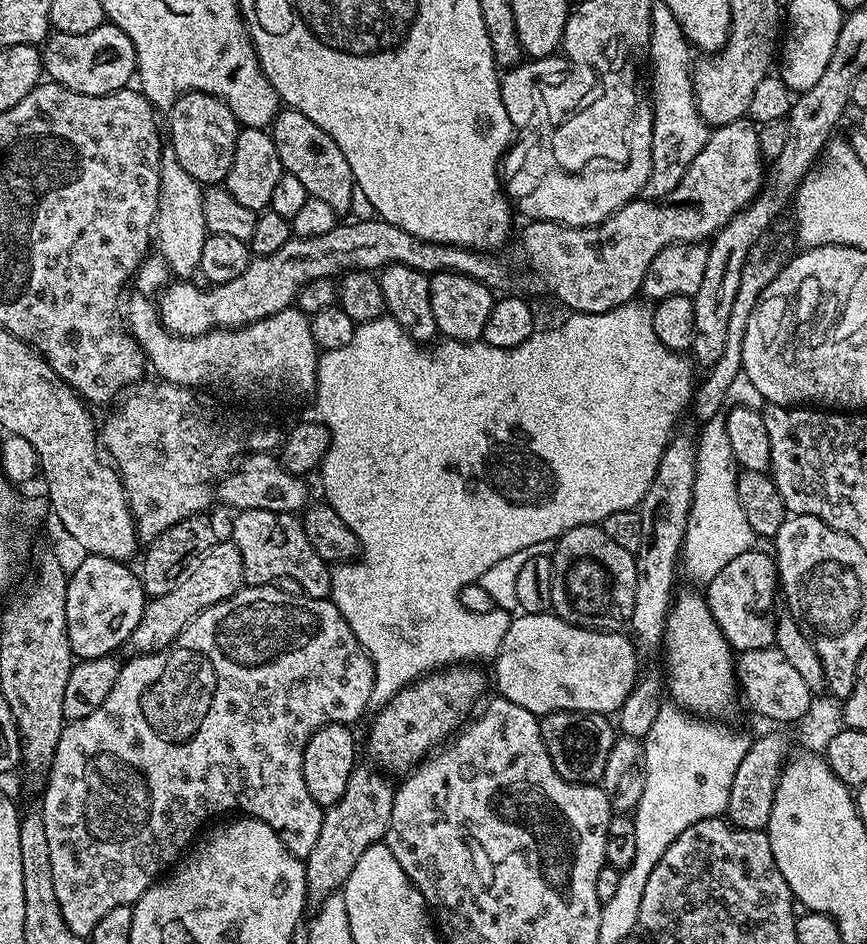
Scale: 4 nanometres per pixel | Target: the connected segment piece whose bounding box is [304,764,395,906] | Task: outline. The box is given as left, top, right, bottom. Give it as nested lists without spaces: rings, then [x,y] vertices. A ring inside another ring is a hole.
[[[357,765],[351,772],[342,798],[325,809],[321,833],[318,834],[313,850],[304,858],[307,896],[311,905],[323,904],[326,897],[341,889],[365,850],[381,843],[389,828],[395,787],[382,772],[366,766]]]

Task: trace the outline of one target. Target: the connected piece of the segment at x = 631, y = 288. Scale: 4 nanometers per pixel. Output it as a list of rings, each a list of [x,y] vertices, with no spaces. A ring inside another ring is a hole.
[[[747,119],[735,120],[729,124],[713,127],[711,131],[709,131],[706,146],[698,154],[698,158],[694,158],[694,162],[690,162],[686,174],[680,179],[676,189],[668,193],[667,196],[663,198],[634,199],[626,206],[619,208],[610,218],[606,218],[600,224],[591,224],[588,228],[571,228],[568,224],[556,224],[551,219],[533,220],[527,225],[529,227],[528,233],[524,236],[524,256],[528,259],[528,264],[532,267],[533,274],[540,279],[541,286],[544,287],[546,291],[553,292],[553,294],[568,307],[568,310],[572,312],[609,312],[611,308],[617,308],[618,306],[637,299],[638,293],[644,286],[646,270],[650,270],[650,262],[654,262],[654,258],[663,248],[669,248],[671,244],[704,242],[715,236],[722,226],[726,226],[726,222],[730,222],[730,218],[734,218],[734,214],[741,212],[741,210],[760,193],[760,189],[764,187],[765,183],[766,161],[762,153],[760,153],[760,134],[757,125],[749,122]]]

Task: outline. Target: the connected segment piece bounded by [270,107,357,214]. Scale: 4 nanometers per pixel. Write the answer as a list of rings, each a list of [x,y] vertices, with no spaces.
[[[289,107],[276,113],[276,119],[270,125],[270,135],[282,166],[294,174],[302,186],[306,186],[308,195],[322,198],[322,202],[328,203],[338,214],[344,214],[352,204],[352,192],[354,196],[357,187],[352,178],[350,162],[346,162],[346,154],[342,154],[338,142],[334,142],[326,130],[314,126],[306,114]]]

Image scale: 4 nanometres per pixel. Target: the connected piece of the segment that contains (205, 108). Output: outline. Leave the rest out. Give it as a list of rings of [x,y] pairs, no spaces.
[[[186,92],[176,99],[171,112],[167,113],[166,120],[167,135],[175,153],[178,154],[178,162],[182,164],[183,170],[203,186],[223,185],[234,162],[236,135],[241,129],[232,111],[216,96],[205,92]]]

